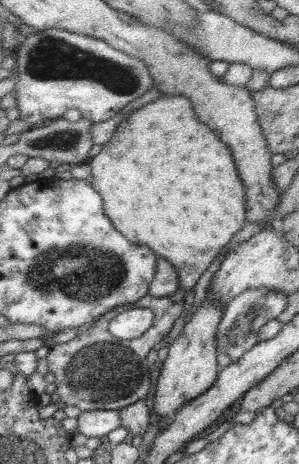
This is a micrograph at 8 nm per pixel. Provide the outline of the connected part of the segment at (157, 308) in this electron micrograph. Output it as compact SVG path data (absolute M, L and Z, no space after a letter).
M180 285L169 296L157 298L146 295L136 300L133 305L151 310L154 322L145 333L131 340L118 340L110 337L108 332L109 321L119 312L133 307L127 303L110 309L93 322L91 328L87 328L65 343L48 342L45 360L48 362L48 371L55 377L55 392L59 396L59 405L76 406L80 411L99 409L118 411L133 402L145 399L151 386L148 375L150 367L145 356L154 344L167 337L175 324L174 321L181 316L183 304L184 292Z

